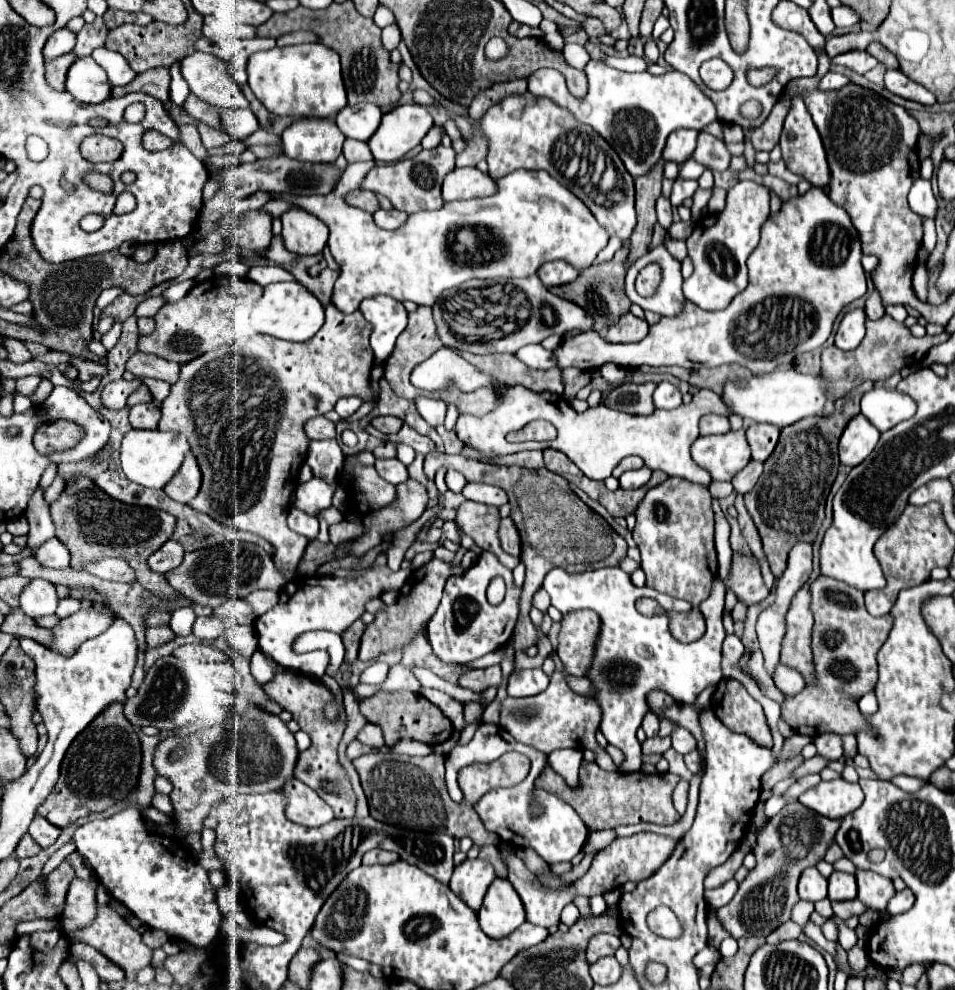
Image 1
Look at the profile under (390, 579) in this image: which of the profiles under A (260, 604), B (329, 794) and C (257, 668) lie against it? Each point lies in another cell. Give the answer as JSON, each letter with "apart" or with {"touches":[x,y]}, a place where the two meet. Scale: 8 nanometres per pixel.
{"A":{"touches":[272,607]},"B":{"touches":[310,675]},"C":{"touches":[268,656]}}

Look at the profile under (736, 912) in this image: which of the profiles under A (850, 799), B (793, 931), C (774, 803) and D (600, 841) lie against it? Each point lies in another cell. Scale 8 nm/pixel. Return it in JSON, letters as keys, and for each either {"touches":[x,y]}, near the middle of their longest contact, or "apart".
{"A":{"touches":[813,810]},"B":{"touches":[777,927]},"C":{"touches":[778,812]},"D":"apart"}

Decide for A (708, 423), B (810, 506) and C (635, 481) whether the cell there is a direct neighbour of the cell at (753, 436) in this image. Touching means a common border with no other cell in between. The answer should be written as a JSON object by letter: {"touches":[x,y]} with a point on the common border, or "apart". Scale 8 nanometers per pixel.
{"A":"apart","B":{"touches":[774,447]},"C":"apart"}

